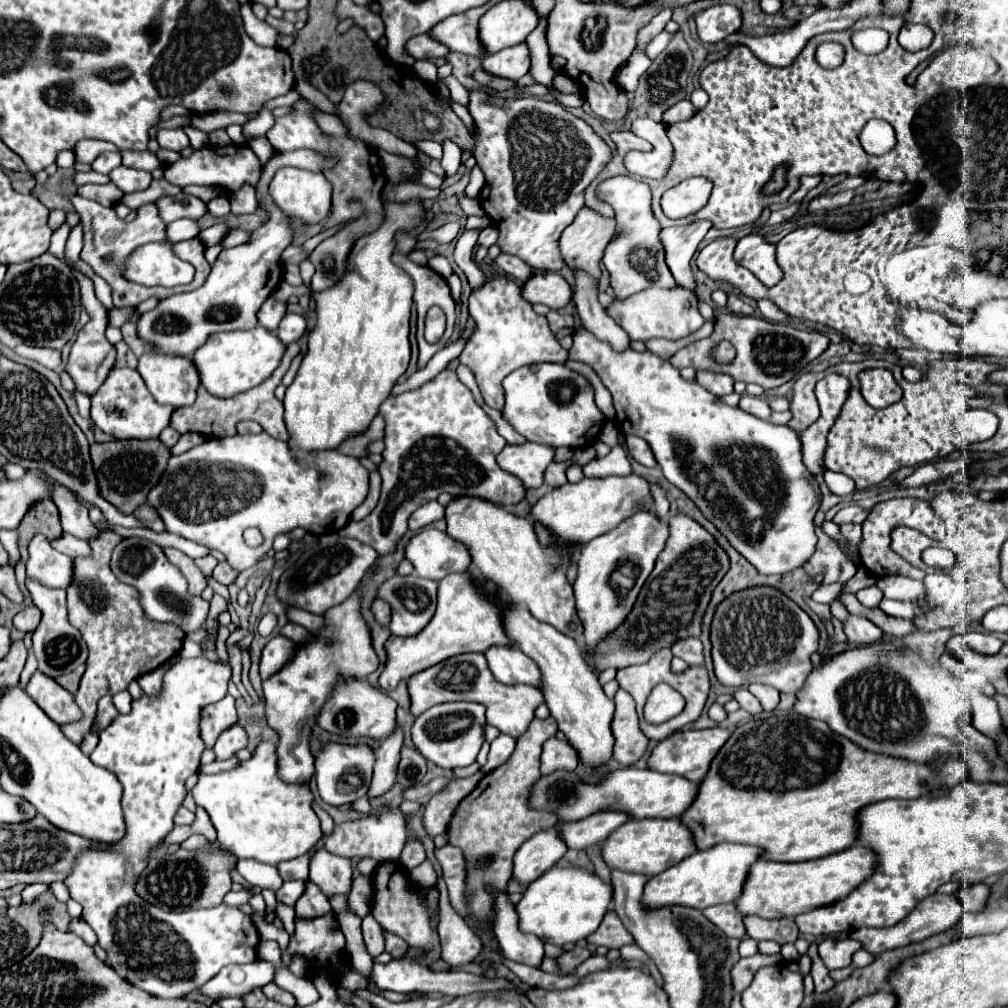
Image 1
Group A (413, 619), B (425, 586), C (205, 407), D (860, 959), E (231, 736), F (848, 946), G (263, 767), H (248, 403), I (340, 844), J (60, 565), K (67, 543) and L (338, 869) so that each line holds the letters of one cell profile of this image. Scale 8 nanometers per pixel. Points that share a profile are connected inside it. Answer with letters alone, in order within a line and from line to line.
A B
C H
D
E
F
G
I
J
K
L

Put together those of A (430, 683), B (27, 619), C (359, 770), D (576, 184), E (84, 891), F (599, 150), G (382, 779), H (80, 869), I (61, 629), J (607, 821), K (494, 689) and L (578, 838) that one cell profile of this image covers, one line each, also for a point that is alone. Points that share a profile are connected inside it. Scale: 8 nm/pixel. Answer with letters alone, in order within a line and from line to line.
A K
B
C
D F
E H
G
I
J L

